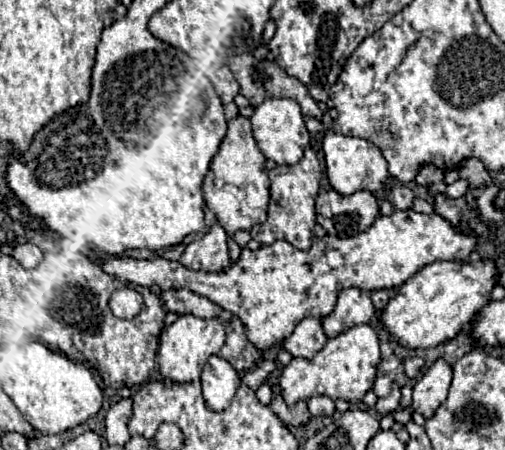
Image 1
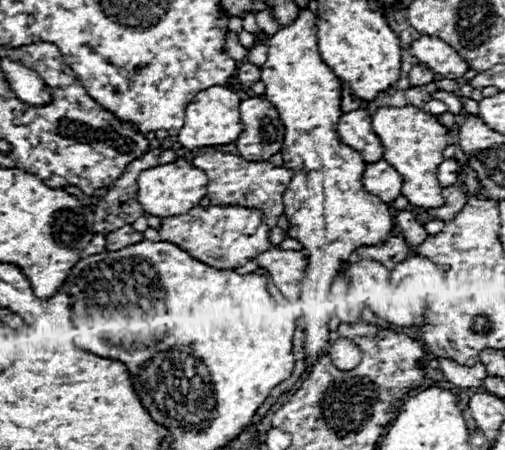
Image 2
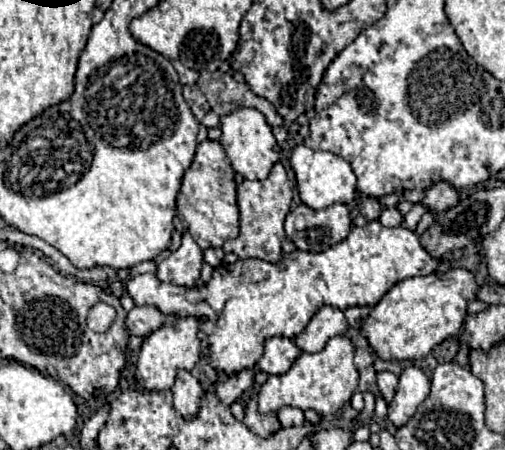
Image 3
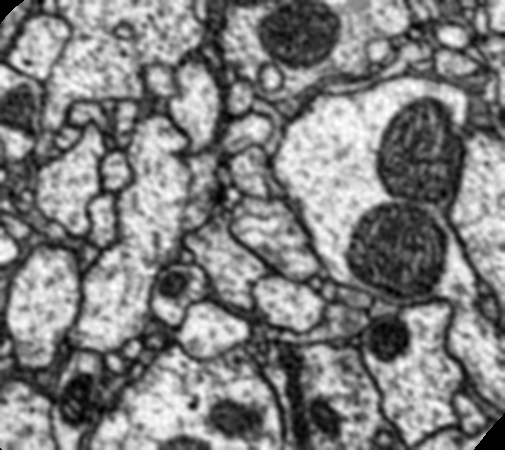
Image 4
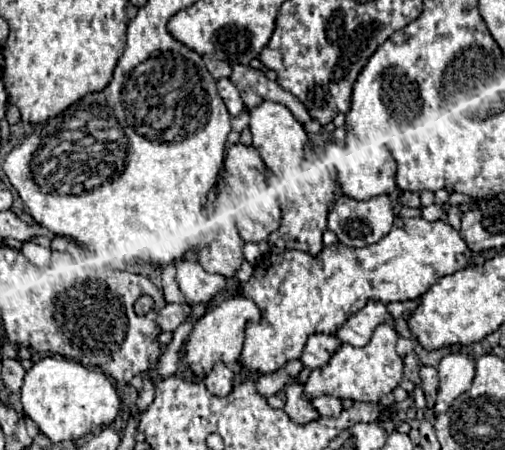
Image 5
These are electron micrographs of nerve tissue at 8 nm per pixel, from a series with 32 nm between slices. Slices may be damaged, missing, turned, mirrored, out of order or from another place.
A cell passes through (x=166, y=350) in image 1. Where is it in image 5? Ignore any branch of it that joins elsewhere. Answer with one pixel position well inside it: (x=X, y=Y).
(x=218, y=336)

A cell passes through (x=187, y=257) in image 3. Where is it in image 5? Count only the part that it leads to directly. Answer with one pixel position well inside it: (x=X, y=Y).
(x=225, y=258)

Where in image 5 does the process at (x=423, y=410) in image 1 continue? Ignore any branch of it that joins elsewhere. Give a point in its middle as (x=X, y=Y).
(x=457, y=372)

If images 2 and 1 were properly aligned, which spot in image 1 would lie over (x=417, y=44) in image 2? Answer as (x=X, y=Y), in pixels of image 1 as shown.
(x=445, y=362)

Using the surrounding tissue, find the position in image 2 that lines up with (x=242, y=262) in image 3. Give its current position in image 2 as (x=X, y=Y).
(x=288, y=207)

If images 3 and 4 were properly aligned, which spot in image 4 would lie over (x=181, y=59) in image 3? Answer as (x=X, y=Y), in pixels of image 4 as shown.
(x=393, y=316)

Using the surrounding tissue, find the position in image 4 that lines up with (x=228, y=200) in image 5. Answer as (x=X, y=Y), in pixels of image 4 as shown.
(x=283, y=224)

